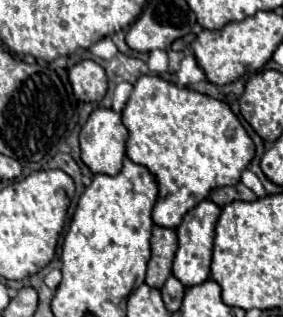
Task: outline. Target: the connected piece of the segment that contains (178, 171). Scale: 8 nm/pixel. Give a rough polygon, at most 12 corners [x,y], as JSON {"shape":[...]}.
{"shape":[[152,74],[122,112],[126,156],[178,228],[236,186],[254,142],[224,102]]}

